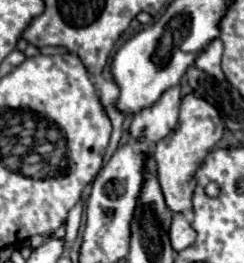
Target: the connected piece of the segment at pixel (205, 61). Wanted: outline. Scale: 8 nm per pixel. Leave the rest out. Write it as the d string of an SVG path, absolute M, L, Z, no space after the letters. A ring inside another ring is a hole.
M214 39L210 43L210 47L198 55L196 59L196 67L200 67L202 71L206 71L208 75L216 77L216 79L224 79L224 73L220 69L220 59L222 59L222 51L224 51L224 45L222 45L222 39Z

